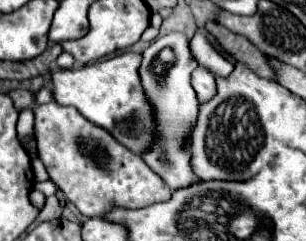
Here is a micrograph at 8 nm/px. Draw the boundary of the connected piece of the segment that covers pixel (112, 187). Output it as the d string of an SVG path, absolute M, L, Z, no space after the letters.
M51 101L47 105L37 105L33 111L39 159L51 181L83 215L97 217L111 205L139 209L171 197L169 187L137 153L127 151L127 147L115 141L115 137L103 127L89 123L75 107L63 107Z

